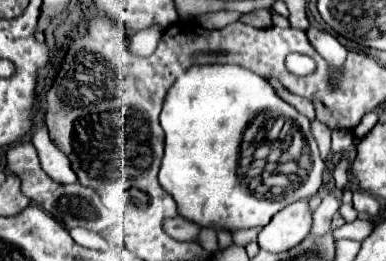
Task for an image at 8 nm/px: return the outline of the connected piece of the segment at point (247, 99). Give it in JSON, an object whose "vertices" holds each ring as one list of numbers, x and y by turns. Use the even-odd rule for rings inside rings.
{"vertices":[[205,64,187,68,165,96,161,128,165,132,165,154,159,170,159,184,173,196,181,216,195,220,201,226,217,224,231,232,239,228,263,228,279,210,297,200,315,196,323,184,325,162,319,158,309,118,281,100,265,78,243,66],[267,110,293,120,301,128,303,138,309,144,311,164,315,166,309,170,307,180,281,200,261,200,249,194,237,176,241,136,249,122]]}

